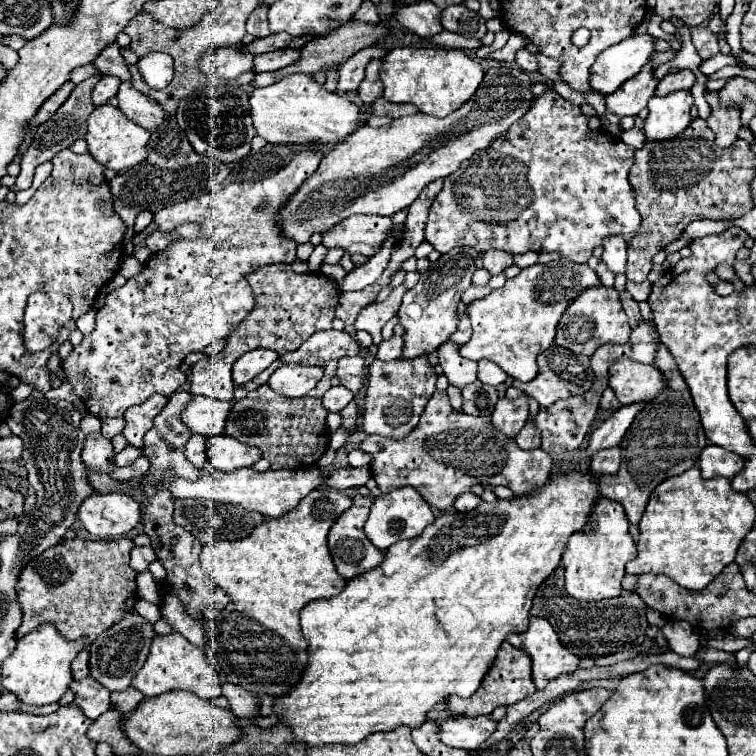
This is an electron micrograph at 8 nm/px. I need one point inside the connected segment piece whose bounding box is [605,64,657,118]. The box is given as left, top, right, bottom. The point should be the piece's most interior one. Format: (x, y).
(629, 100)

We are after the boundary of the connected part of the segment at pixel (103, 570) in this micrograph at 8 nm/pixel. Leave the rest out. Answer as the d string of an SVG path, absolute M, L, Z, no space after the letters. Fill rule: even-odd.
M69 540L57 544L37 558L33 558L19 574L17 602L23 612L21 626L15 638L37 630L43 624L53 624L67 640L77 640L91 630L91 642L95 636L115 624L125 614L123 602L135 594L135 572L129 566L129 552L133 540Z

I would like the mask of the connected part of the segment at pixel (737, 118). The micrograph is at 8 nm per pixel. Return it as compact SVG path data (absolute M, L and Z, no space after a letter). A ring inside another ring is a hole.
M707 92L705 98L711 106L711 116L707 118L707 124L717 134L715 144L719 148L731 148L739 140L737 132L741 130L741 110L737 110L733 106L721 108L721 104L717 104L717 96L713 96L713 92Z

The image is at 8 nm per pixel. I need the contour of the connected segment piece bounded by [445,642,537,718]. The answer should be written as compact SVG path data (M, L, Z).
M503 642L495 662L489 666L481 686L477 688L477 692L471 698L453 698L445 702L445 710L451 712L453 716L463 716L463 718L473 718L473 716L481 716L481 714L491 714L497 706L509 706L517 700L523 700L525 696L531 696L535 692L535 684L531 680L531 664L529 664L529 656L525 656L525 652L521 652L519 648L513 648L509 642Z

